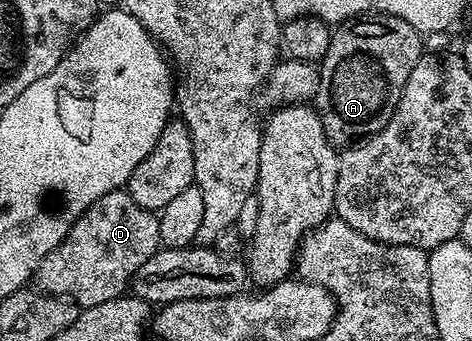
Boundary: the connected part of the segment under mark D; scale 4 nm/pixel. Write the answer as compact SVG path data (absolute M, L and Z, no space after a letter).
M125 189L112 193L104 193L98 201L77 219L72 229L66 234L66 239L44 261L40 261L36 276L37 290L45 291L48 295L64 295L74 300L79 308L85 309L92 305L104 305L104 301L121 299L131 286L136 269L148 261L160 250L160 225L155 212L144 209L132 201Z

